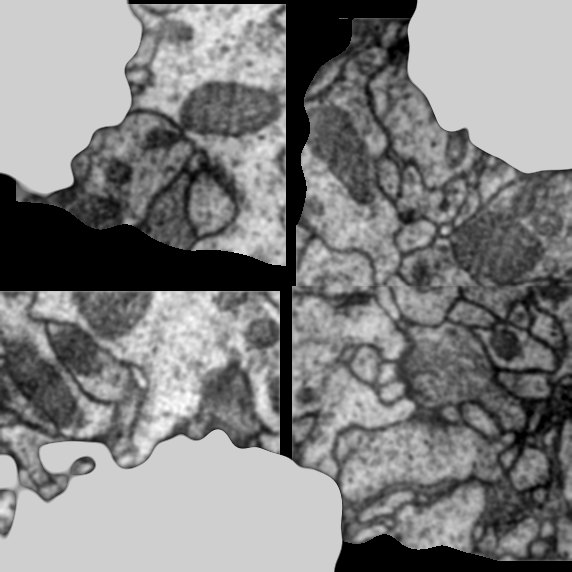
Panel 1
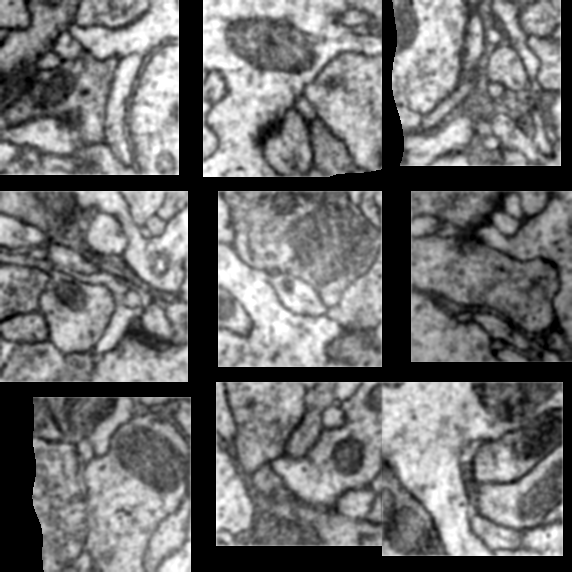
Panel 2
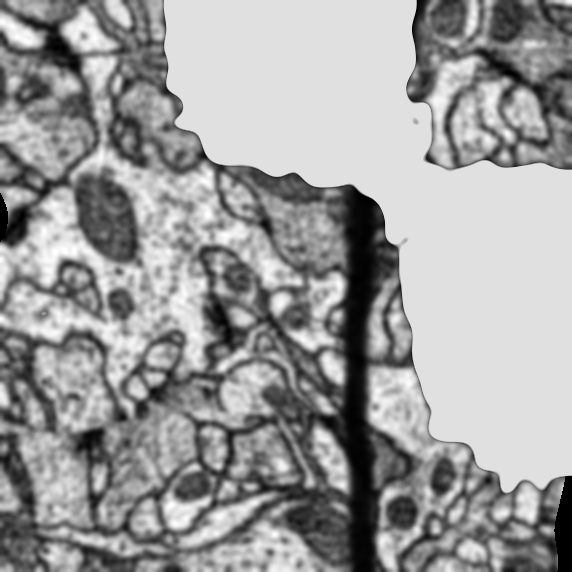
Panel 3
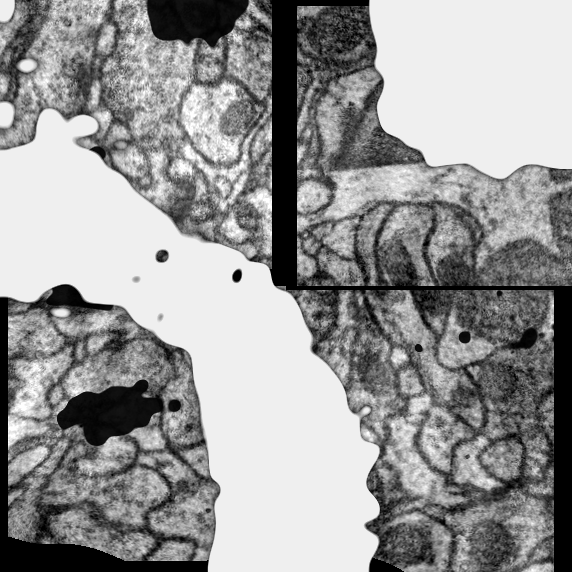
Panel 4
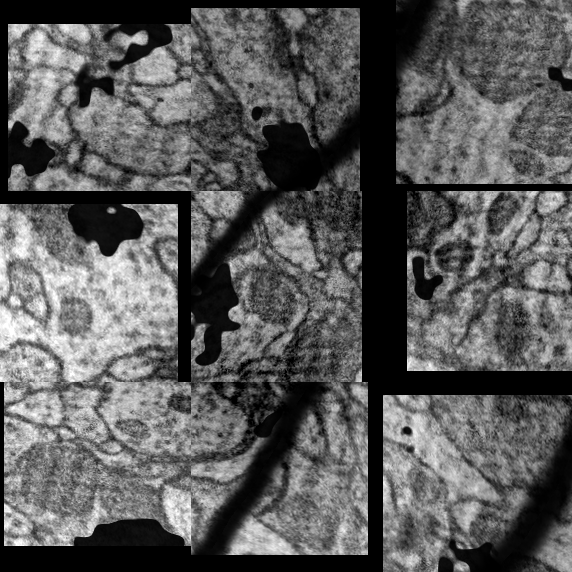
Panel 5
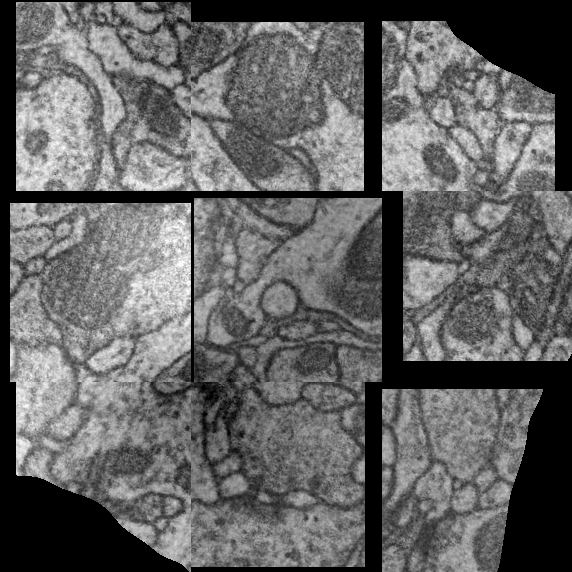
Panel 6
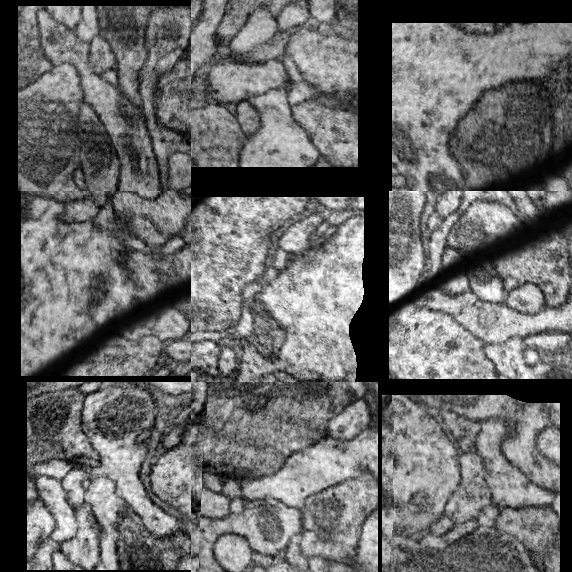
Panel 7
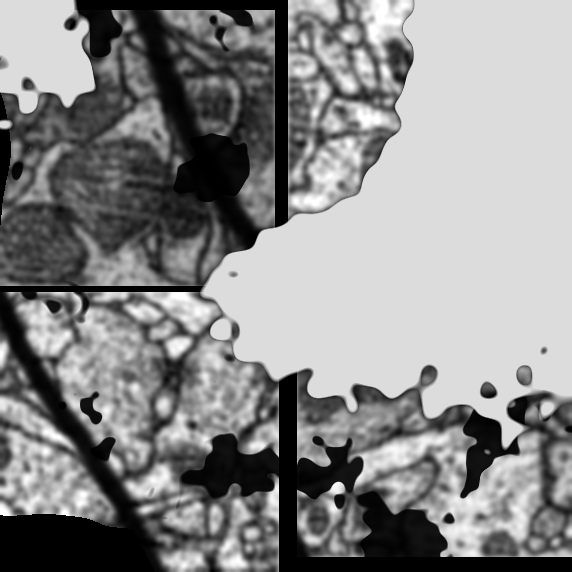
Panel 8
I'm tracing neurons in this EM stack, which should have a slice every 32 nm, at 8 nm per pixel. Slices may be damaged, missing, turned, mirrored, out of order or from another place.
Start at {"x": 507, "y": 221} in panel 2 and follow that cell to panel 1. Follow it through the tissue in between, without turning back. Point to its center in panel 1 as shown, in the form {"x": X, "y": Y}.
{"x": 393, "y": 392}

